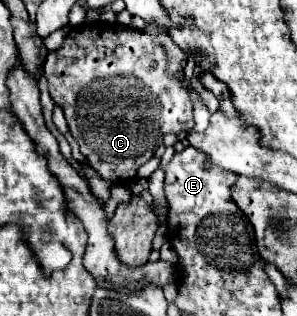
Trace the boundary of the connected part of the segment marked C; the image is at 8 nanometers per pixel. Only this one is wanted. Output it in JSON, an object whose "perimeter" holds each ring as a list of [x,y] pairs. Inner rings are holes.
{"perimeter":[[[92,22],[92,24],[80,24],[80,26],[74,26],[70,28],[70,32],[66,34],[62,46],[56,50],[56,52],[48,52],[46,56],[46,62],[44,62],[44,70],[46,70],[46,78],[48,78],[48,84],[50,84],[50,96],[52,100],[62,106],[64,110],[64,116],[66,116],[66,122],[68,122],[68,128],[70,128],[70,134],[74,136],[74,140],[80,144],[80,152],[88,158],[90,166],[110,184],[126,184],[128,180],[134,180],[136,178],[136,172],[138,168],[148,162],[152,156],[154,156],[154,150],[162,144],[162,136],[168,134],[168,132],[186,132],[186,130],[192,130],[194,128],[194,118],[192,118],[192,100],[188,96],[188,92],[184,90],[182,82],[176,80],[176,78],[170,78],[166,74],[166,66],[168,66],[168,60],[166,60],[166,54],[164,50],[154,42],[154,36],[148,36],[140,30],[134,30],[130,26],[110,26],[108,22]]]}

